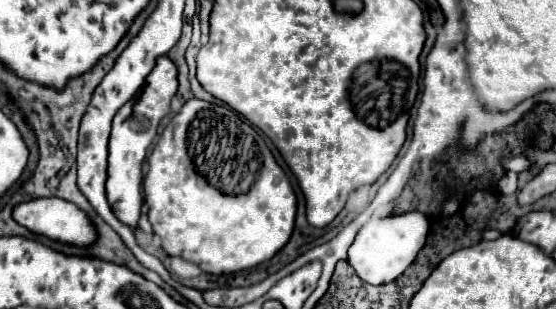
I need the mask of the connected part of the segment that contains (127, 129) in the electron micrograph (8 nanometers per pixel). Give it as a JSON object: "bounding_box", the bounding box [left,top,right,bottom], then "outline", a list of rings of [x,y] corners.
{"bounding_box":[107,57,179,229],"outline":[[[159,57],[153,73],[147,77],[147,85],[143,87],[137,103],[133,105],[133,113],[123,113],[113,119],[113,129],[111,129],[111,141],[109,141],[109,175],[107,175],[107,199],[109,205],[131,229],[137,229],[137,221],[141,215],[141,205],[143,205],[143,173],[141,165],[147,155],[147,147],[153,141],[157,133],[159,121],[169,115],[171,111],[171,99],[177,93],[179,81],[177,81],[177,69],[175,63],[169,61],[169,57]]]}

